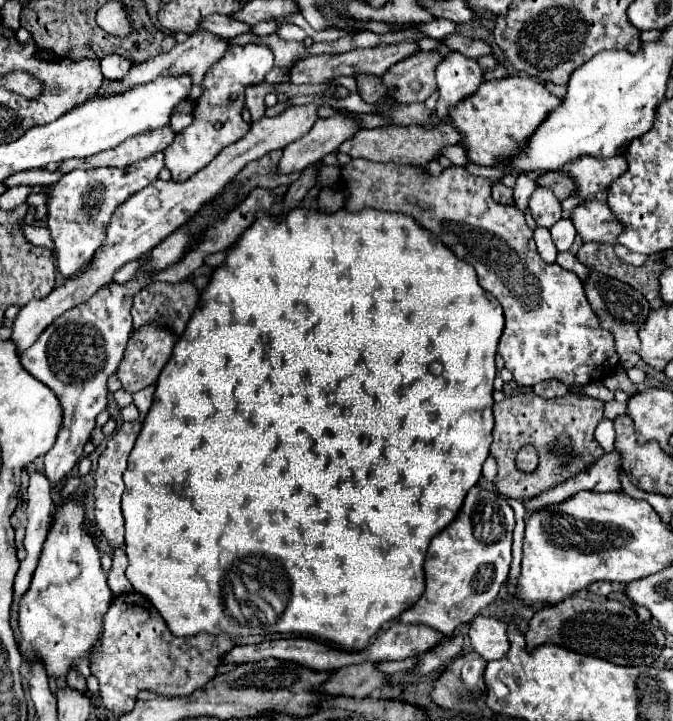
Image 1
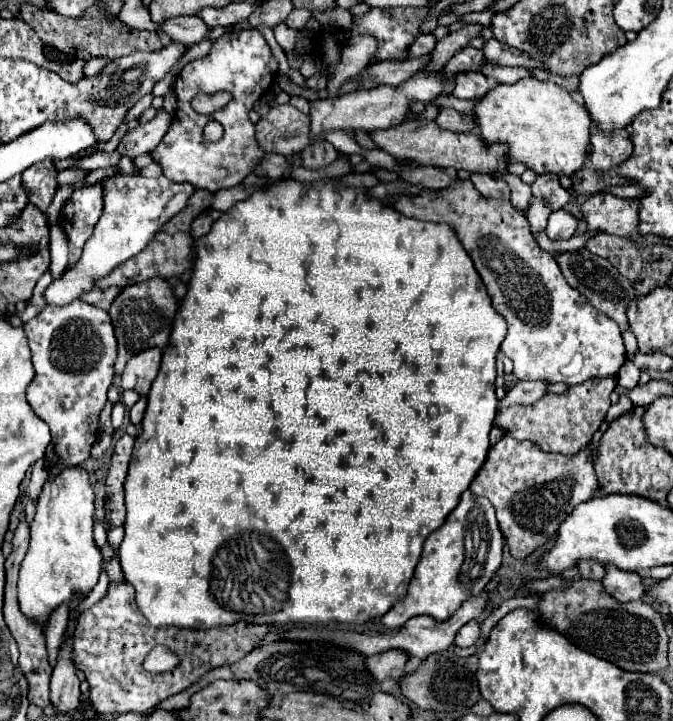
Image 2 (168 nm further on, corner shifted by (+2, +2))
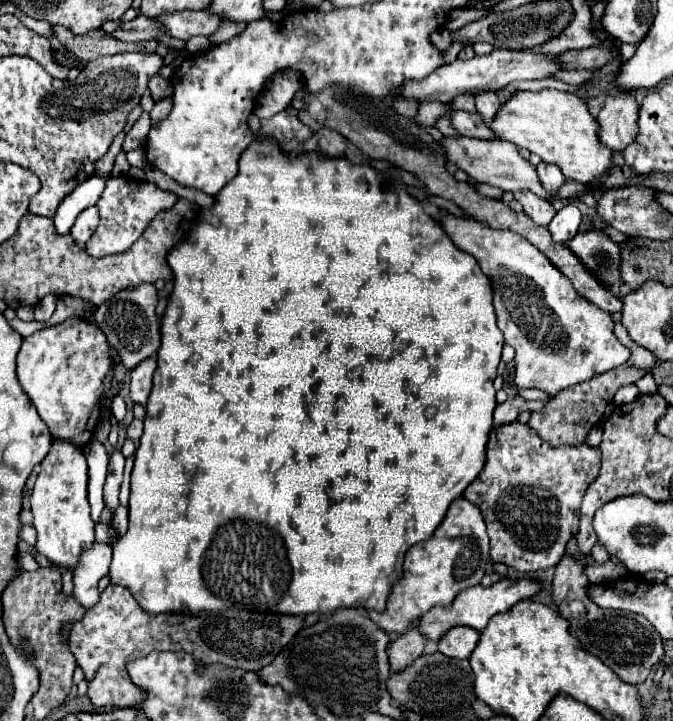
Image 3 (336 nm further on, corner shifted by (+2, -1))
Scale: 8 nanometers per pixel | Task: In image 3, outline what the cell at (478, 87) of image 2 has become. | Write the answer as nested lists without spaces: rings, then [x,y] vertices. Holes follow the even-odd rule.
[[[480,92],[480,94],[474,94],[474,98],[476,98],[476,110],[478,110],[478,114],[484,116],[484,118],[488,118],[488,120],[494,118],[496,110],[500,108],[498,96],[494,92]]]

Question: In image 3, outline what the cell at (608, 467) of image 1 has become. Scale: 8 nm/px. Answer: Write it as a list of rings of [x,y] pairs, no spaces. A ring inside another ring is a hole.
[[[512,422],[490,432],[486,446],[486,464],[480,476],[464,490],[464,498],[480,506],[488,536],[492,542],[490,556],[494,562],[502,562],[520,572],[536,572],[542,568],[556,566],[564,554],[566,542],[576,536],[580,520],[580,504],[584,490],[596,478],[600,470],[600,448],[598,446],[550,446],[544,442],[528,424]]]

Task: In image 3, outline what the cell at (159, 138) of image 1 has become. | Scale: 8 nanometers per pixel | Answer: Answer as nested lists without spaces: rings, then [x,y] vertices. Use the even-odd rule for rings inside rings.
[[[168,96],[168,98],[160,100],[160,102],[156,102],[156,104],[154,104],[154,108],[152,108],[152,112],[150,112],[152,122],[156,124],[156,122],[164,120],[164,118],[170,114],[170,110],[172,110],[172,96]]]

